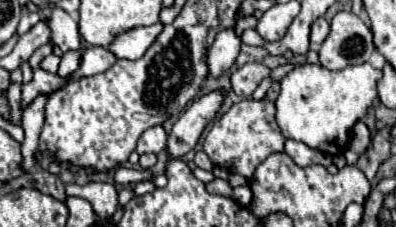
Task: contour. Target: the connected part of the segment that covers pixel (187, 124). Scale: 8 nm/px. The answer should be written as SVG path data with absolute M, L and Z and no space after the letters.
M215 89L207 95L197 97L181 113L181 117L173 125L173 129L169 133L169 141L167 141L167 151L171 153L171 157L179 159L197 145L197 141L201 137L201 131L217 115L223 99L225 99L225 93L221 89Z

